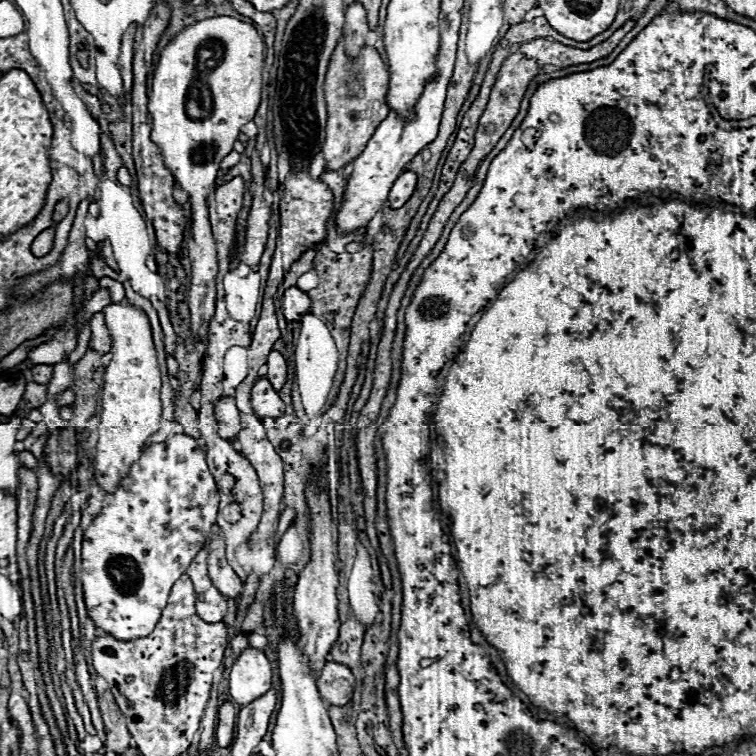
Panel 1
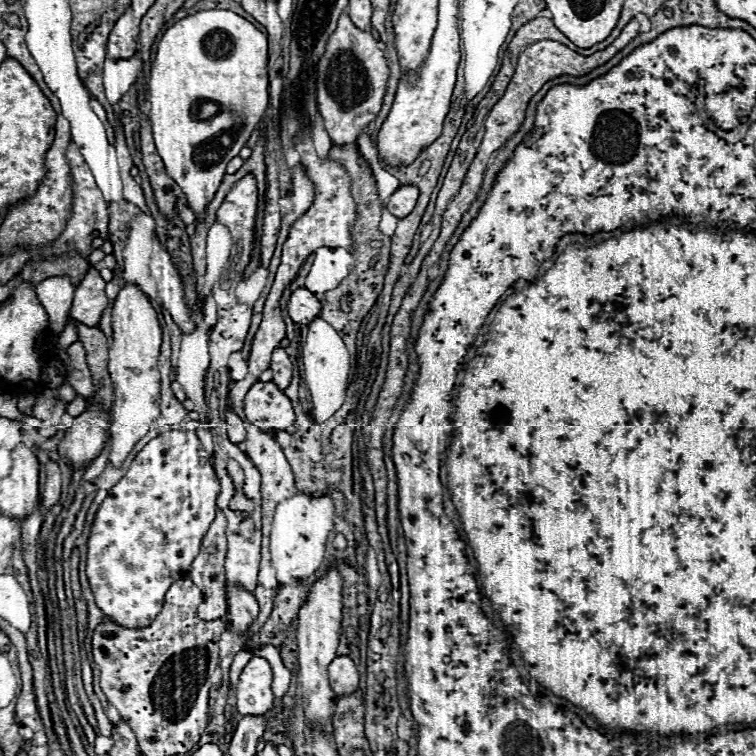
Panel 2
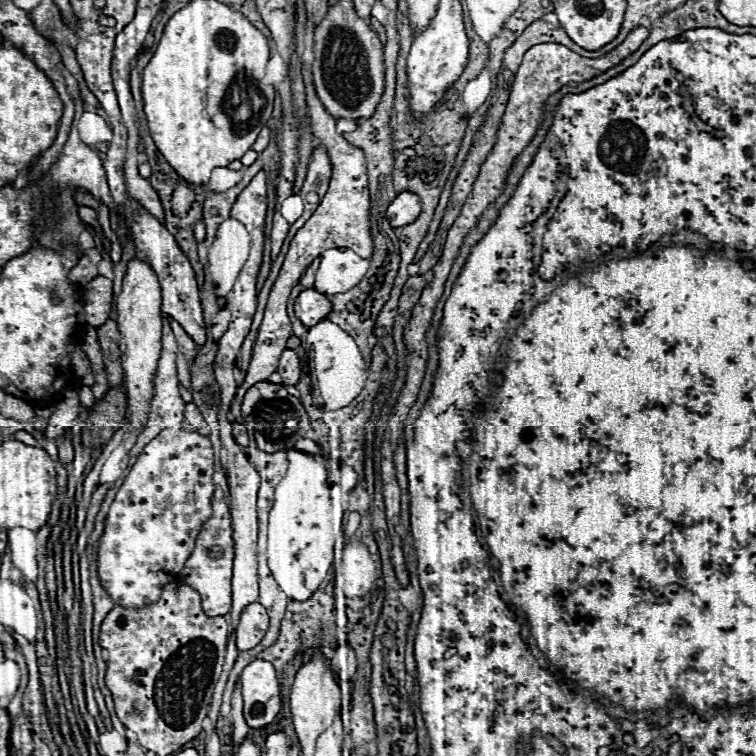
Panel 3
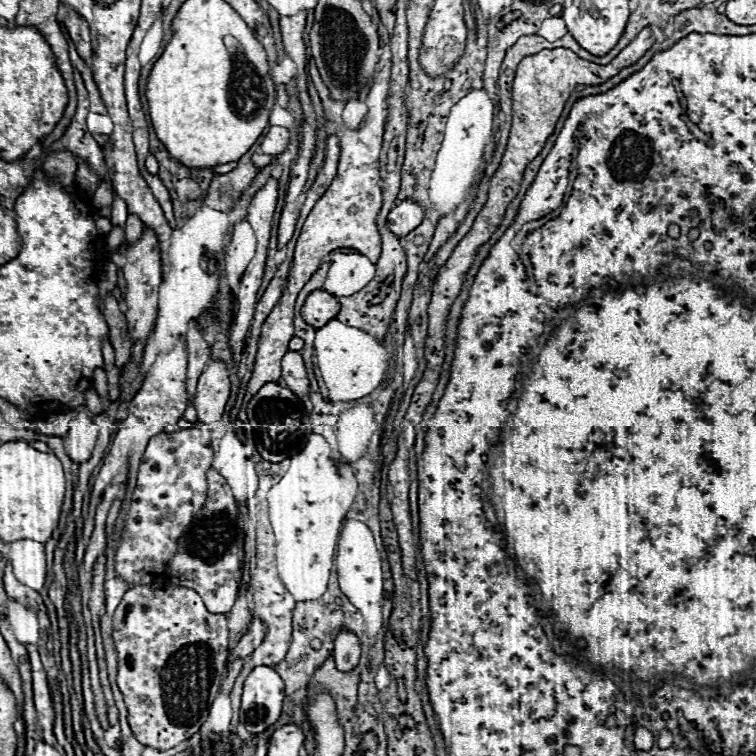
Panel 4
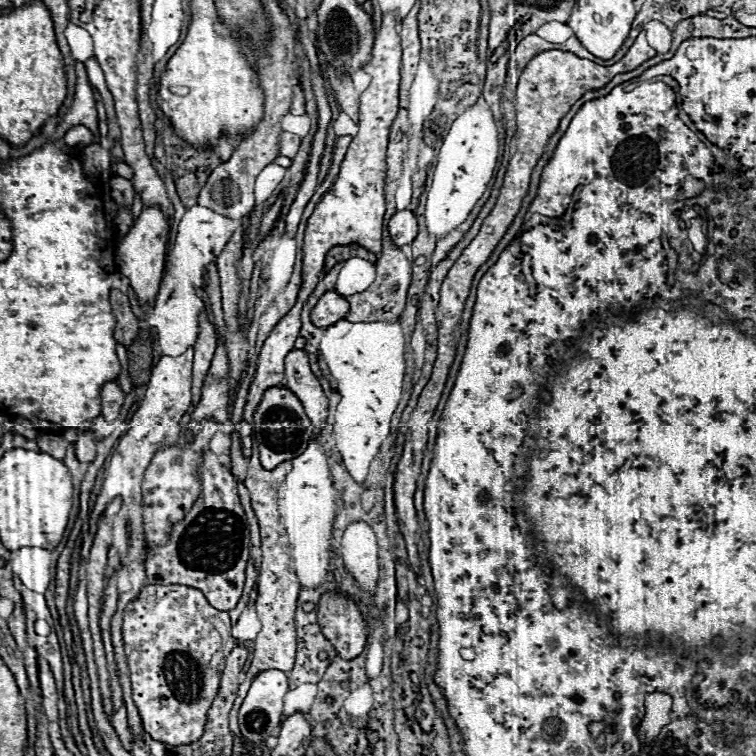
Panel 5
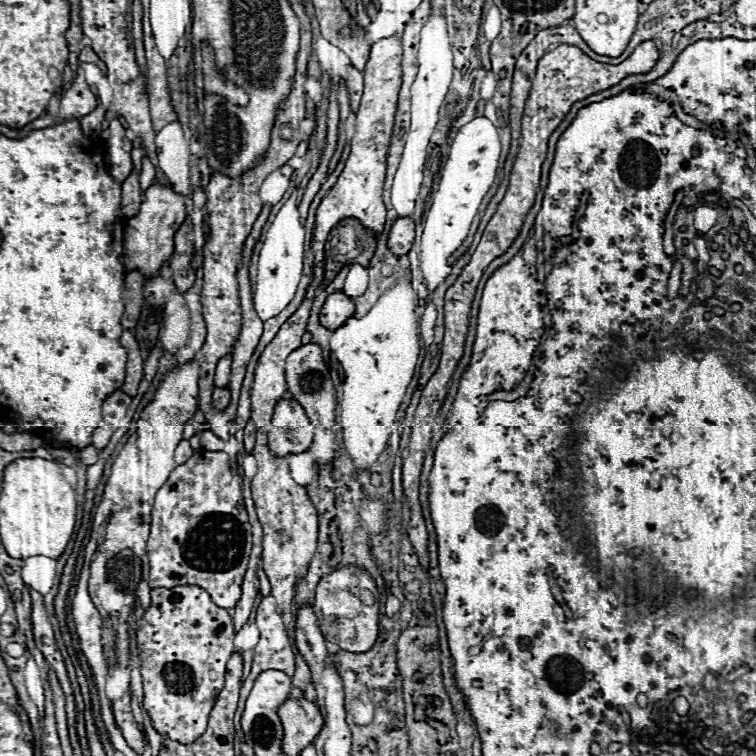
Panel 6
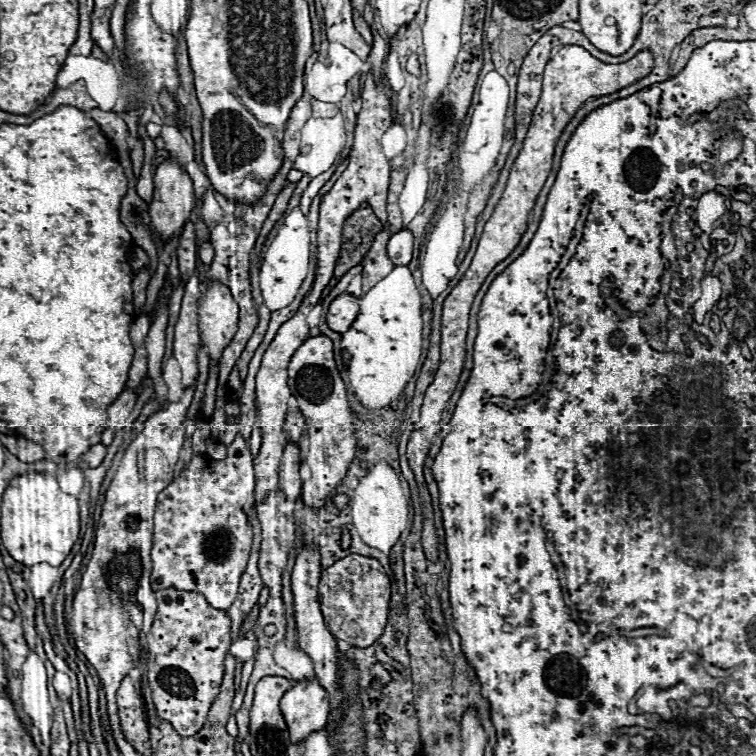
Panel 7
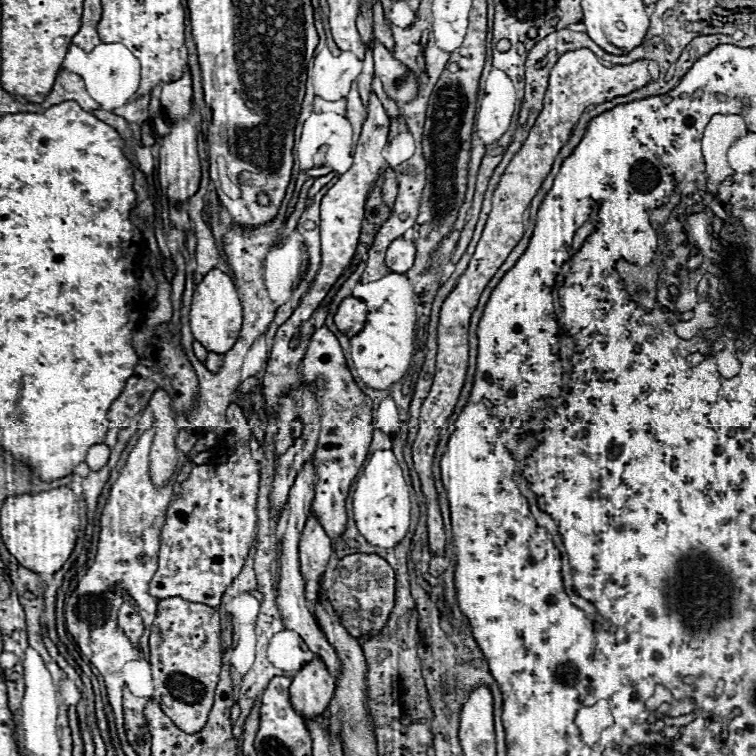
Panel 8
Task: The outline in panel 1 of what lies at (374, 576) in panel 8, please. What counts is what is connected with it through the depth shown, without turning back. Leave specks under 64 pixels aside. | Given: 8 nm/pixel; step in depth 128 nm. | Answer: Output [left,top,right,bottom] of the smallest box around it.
[318,662,354,706]

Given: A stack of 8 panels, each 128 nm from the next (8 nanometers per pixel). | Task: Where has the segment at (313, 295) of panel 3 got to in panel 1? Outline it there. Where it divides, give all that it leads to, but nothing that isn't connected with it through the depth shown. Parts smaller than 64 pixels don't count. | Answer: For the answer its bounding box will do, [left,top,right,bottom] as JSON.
[282,286,310,322]

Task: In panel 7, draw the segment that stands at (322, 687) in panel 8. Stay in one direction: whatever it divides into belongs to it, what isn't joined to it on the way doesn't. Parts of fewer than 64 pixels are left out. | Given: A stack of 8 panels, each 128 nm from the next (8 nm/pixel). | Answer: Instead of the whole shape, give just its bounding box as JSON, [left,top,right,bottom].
[280,678,330,744]

